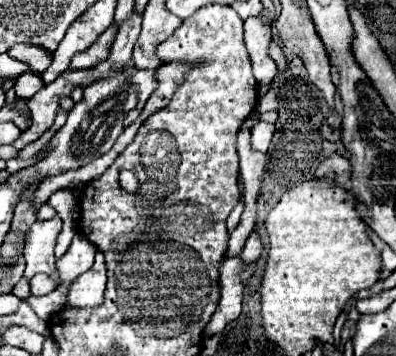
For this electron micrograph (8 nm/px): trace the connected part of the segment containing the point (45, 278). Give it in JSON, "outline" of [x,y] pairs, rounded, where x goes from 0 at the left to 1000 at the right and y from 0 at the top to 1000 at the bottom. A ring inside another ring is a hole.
{"outline":[[[88,772],[78,784],[78,823],[83,829],[119,829],[129,823],[134,812],[144,812],[144,795],[139,795],[144,772],[129,778],[129,772]]]}

